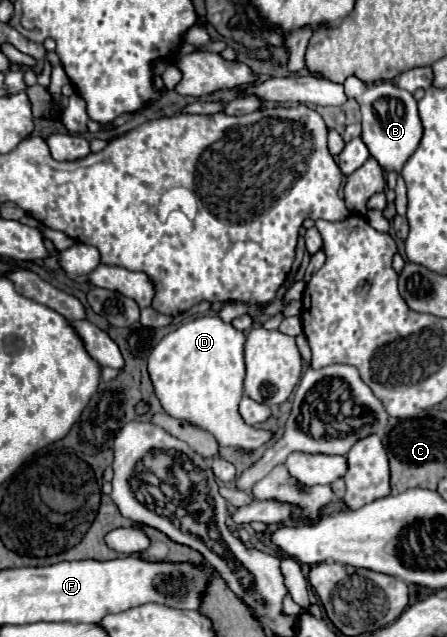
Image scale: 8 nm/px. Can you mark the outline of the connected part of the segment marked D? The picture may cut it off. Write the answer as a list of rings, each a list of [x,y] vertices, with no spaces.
[[[200,316],[182,322],[174,332],[166,334],[148,358],[148,374],[162,408],[172,418],[182,418],[202,426],[210,432],[220,446],[258,448],[270,440],[270,432],[246,426],[238,414],[238,404],[244,394],[244,342],[246,334],[232,324],[222,322],[218,316]]]

